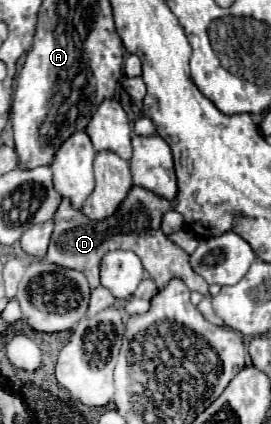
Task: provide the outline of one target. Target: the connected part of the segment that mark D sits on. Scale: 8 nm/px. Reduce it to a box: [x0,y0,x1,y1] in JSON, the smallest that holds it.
[45,186,209,296]

